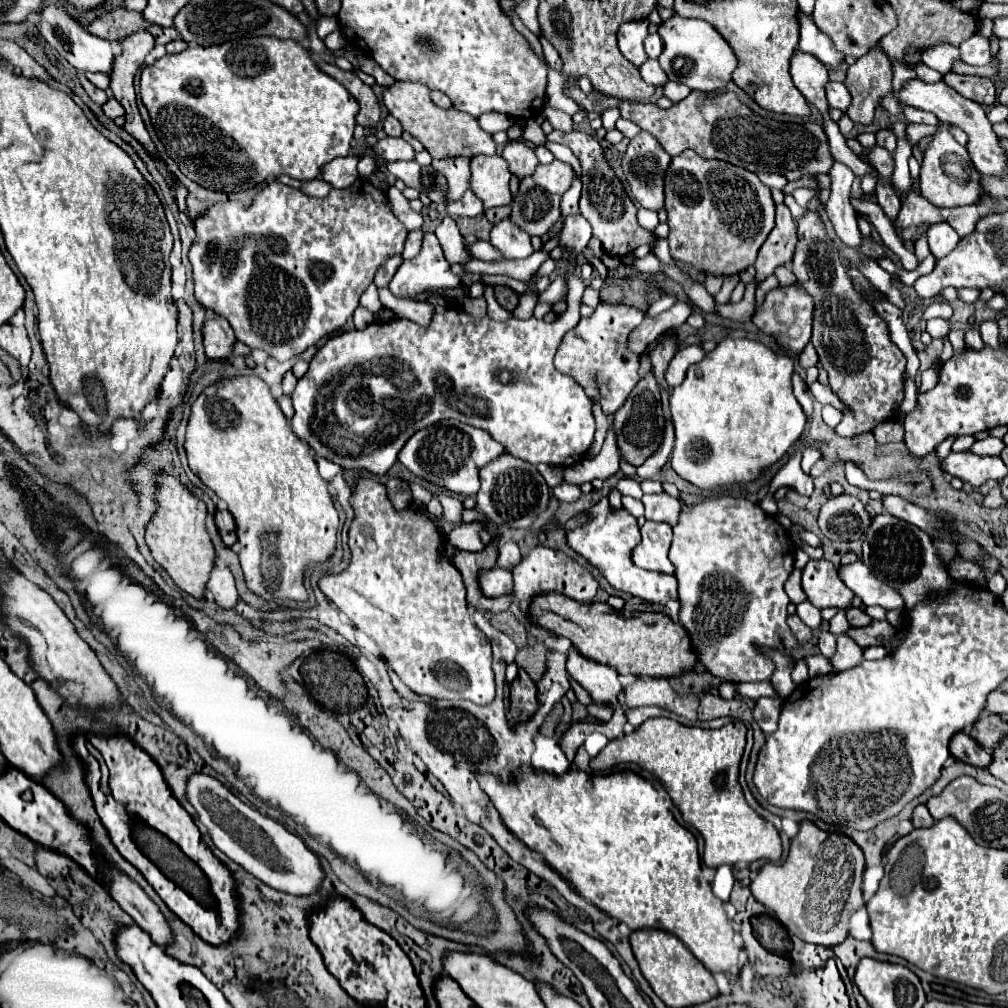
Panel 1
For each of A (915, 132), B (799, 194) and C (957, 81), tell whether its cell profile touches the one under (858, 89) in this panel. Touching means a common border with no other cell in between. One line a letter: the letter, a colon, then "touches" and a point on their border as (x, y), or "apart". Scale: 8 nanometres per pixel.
A: apart
B: apart
C: apart

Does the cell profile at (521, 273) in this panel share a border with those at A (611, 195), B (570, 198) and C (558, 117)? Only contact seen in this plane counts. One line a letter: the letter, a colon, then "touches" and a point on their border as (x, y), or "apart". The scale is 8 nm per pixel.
A: apart
B: apart
C: apart

